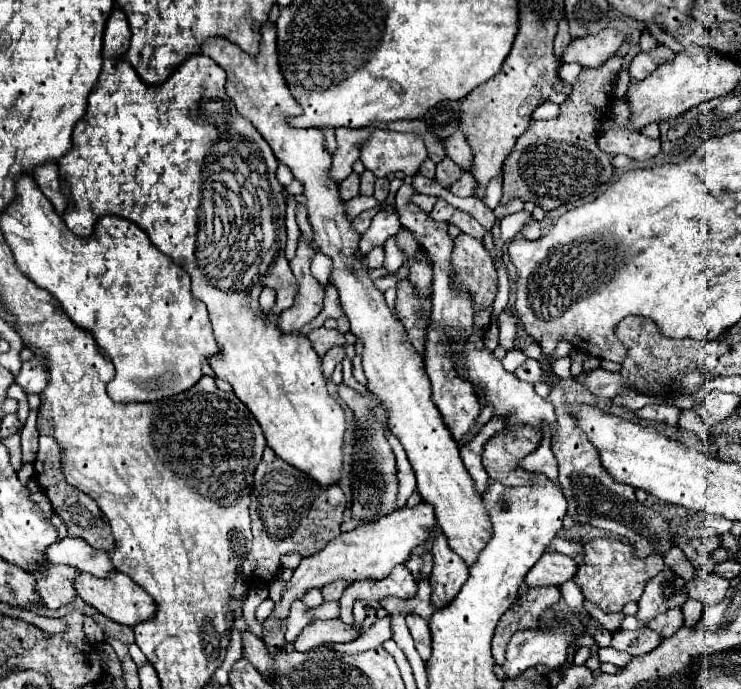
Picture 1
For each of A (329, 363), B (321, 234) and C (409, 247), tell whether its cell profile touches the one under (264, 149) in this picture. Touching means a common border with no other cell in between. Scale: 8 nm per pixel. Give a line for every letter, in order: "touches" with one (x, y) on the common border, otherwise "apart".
A: touches (322, 369)
B: touches (236, 108)
C: apart

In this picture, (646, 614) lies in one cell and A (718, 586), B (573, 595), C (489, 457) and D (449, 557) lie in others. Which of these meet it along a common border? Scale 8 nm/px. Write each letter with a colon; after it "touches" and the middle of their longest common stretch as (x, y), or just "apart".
A: touches (686, 590)
B: apart
C: apart
D: apart

